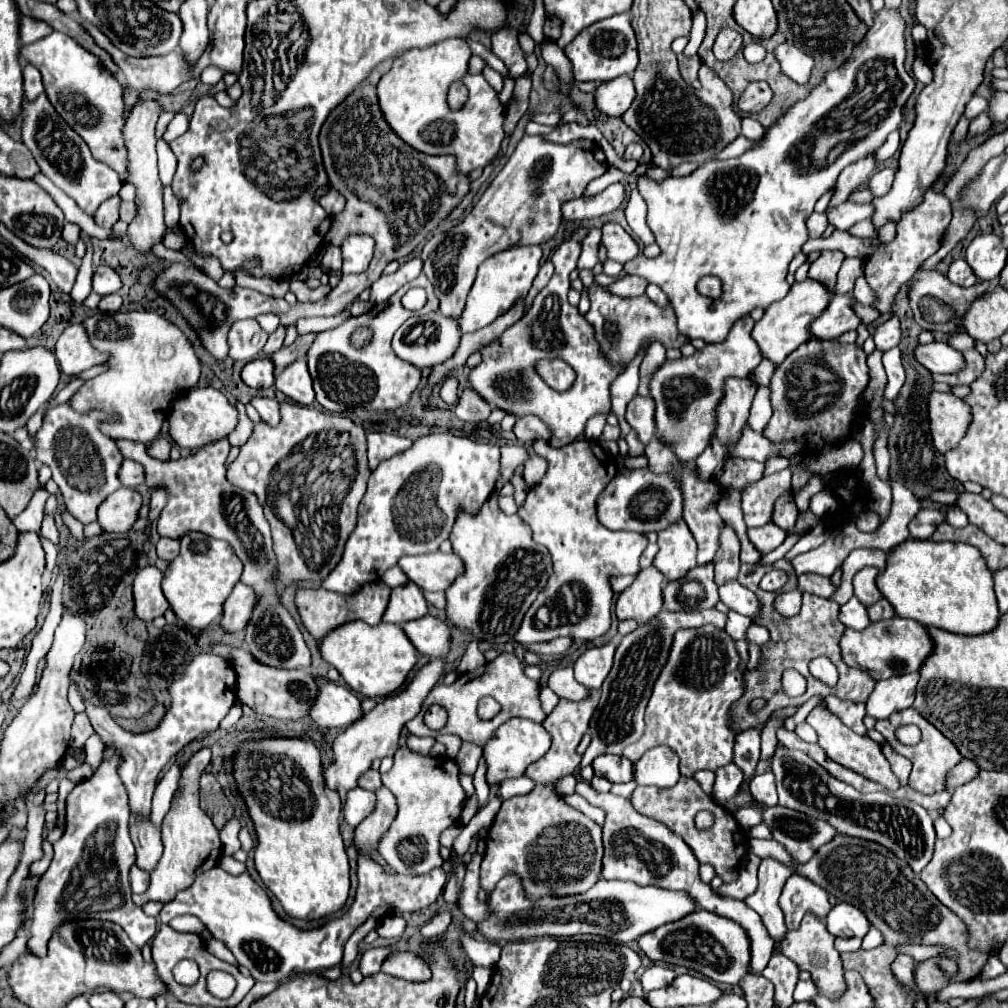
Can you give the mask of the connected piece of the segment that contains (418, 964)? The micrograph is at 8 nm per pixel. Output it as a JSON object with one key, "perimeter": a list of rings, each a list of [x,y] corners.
{"perimeter":[[[392,951],[384,963],[382,963],[382,971],[406,981],[426,981],[430,979],[430,967],[428,963],[412,951]]]}

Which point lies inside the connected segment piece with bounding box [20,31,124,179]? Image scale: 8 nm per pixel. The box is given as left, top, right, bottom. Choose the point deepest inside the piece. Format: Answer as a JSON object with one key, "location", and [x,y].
{"location":[88,98]}

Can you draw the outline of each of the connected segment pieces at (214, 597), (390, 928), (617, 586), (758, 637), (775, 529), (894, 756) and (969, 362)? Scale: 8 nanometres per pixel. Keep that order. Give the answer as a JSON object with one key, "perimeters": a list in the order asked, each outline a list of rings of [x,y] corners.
{"perimeters":[[[[190,531],[180,537],[180,555],[168,563],[168,571],[162,579],[162,591],[172,611],[184,625],[204,629],[220,619],[222,603],[238,583],[240,573],[242,563],[228,543],[198,531]]],[[[388,915],[378,923],[376,931],[380,937],[398,937],[404,931],[404,927],[406,927],[406,921],[402,917]]],[[[626,575],[611,579],[611,586],[615,594],[621,593],[626,587],[630,586],[636,575]]],[[[750,625],[748,631],[746,631],[746,639],[750,639],[752,643],[758,643],[758,645],[764,645],[768,641],[768,631],[760,625]]],[[[771,522],[760,528],[748,528],[748,537],[766,555],[786,539],[786,532]]],[[[888,743],[882,745],[882,749],[884,749],[884,757],[886,757],[888,763],[892,765],[894,775],[900,779],[902,785],[908,785],[908,775],[910,775],[910,767],[912,767],[910,761],[908,761],[906,757],[902,757],[900,753],[896,753]]],[[[976,349],[962,351],[964,369],[950,375],[932,375],[932,381],[942,381],[948,385],[970,385],[984,371],[984,357]]]]}

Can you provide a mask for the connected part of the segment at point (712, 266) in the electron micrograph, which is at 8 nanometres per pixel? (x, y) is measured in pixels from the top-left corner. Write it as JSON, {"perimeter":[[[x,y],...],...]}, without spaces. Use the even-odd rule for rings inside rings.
{"perimeter":[[[882,9],[874,17],[874,25],[864,35],[864,41],[852,51],[850,59],[838,69],[828,71],[810,95],[796,101],[744,155],[728,161],[704,163],[686,177],[652,181],[640,175],[636,179],[638,191],[648,205],[648,227],[662,253],[656,259],[636,257],[628,261],[624,269],[648,283],[656,283],[668,295],[678,317],[680,333],[690,339],[704,339],[706,343],[722,343],[738,319],[750,315],[756,307],[768,307],[786,297],[790,289],[786,283],[788,263],[808,241],[806,219],[814,211],[816,201],[836,185],[844,167],[874,155],[886,143],[888,135],[902,123],[904,103],[916,85],[914,77],[904,69],[904,57],[904,21],[898,11]],[[832,151],[838,151],[838,155],[832,157]],[[704,275],[714,275],[722,281],[722,295],[718,299],[698,295],[696,283]]]}

